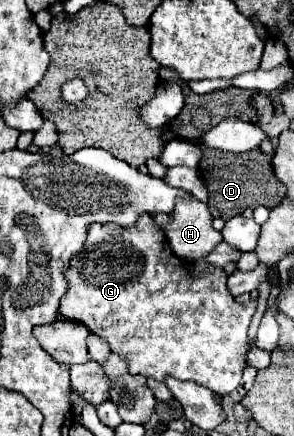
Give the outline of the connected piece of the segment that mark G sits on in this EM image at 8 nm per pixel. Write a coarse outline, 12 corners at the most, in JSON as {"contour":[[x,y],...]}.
{"contour":[[149,214],[91,224],[59,314],[135,374],[241,382],[257,300]]}

